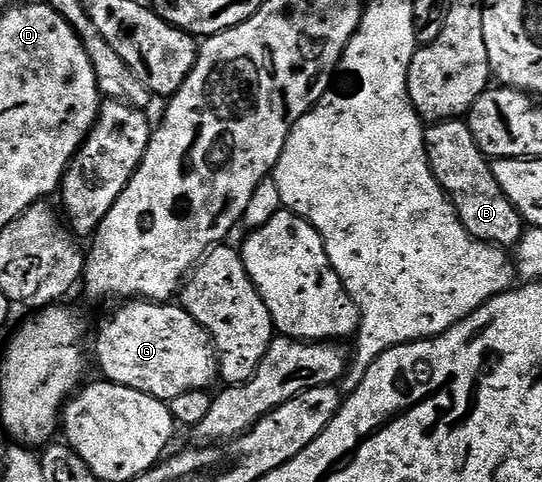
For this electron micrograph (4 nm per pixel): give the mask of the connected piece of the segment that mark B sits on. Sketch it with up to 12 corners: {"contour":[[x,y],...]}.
{"contour":[[460,118],[426,127],[436,181],[471,237],[517,248],[523,217]]}

